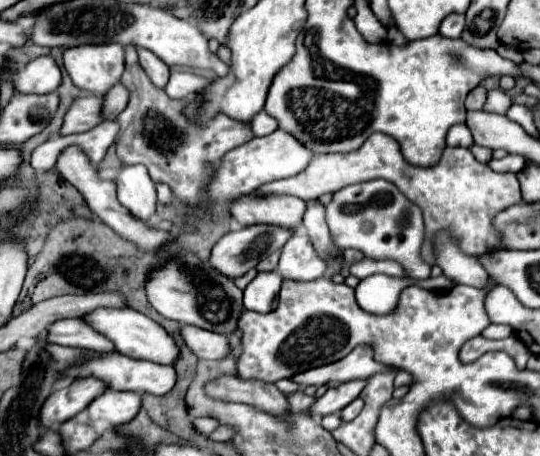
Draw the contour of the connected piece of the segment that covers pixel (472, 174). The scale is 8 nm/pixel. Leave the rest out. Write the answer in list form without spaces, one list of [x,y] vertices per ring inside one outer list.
[[[385,133],[371,135],[357,151],[351,153],[331,153],[331,155],[315,155],[307,169],[295,177],[281,179],[275,183],[267,183],[261,189],[253,191],[253,195],[295,195],[303,201],[315,201],[325,193],[335,193],[347,185],[363,183],[369,179],[385,179],[391,181],[401,193],[423,211],[425,219],[425,241],[421,249],[423,261],[435,265],[437,249],[433,239],[437,233],[447,231],[457,239],[457,245],[463,253],[491,253],[501,249],[499,237],[495,235],[491,221],[493,217],[521,201],[519,181],[515,173],[495,173],[489,165],[479,163],[469,149],[465,147],[447,147],[439,165],[435,167],[415,167],[409,165],[399,145],[393,137]]]

